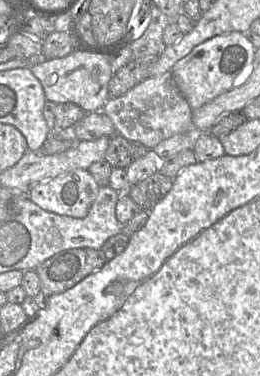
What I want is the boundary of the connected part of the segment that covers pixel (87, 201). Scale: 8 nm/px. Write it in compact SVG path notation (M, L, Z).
M76 169L39 182L28 197L46 211L84 218L97 198L99 187L87 169Z

